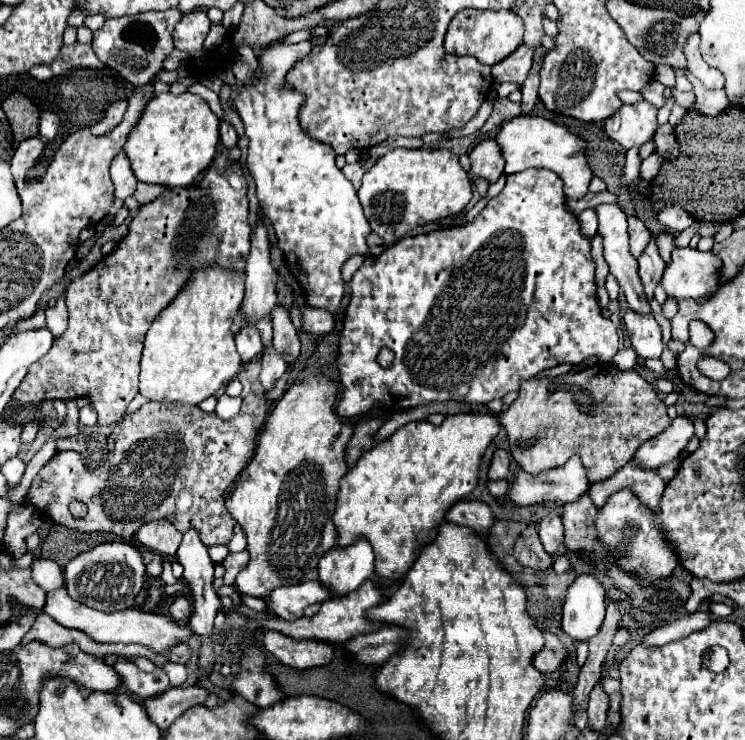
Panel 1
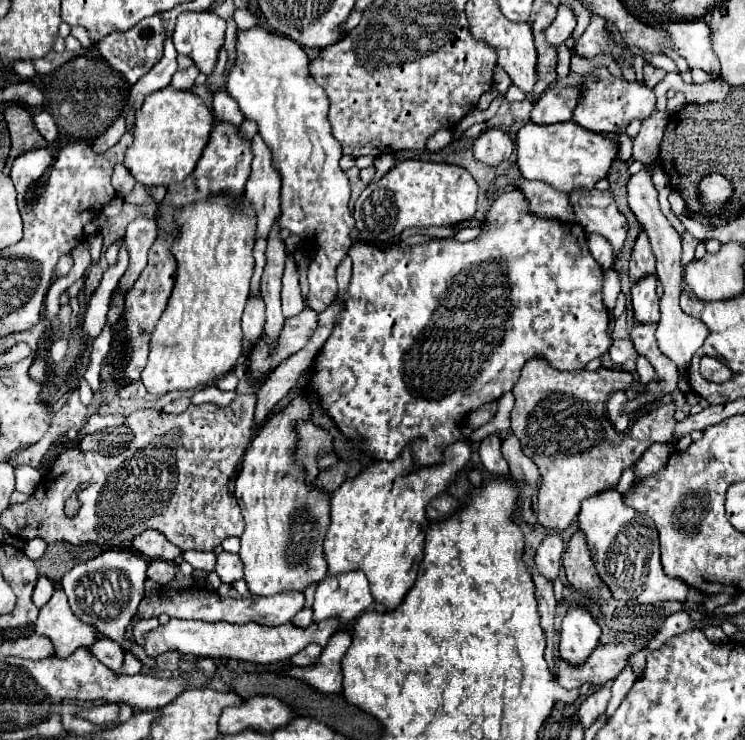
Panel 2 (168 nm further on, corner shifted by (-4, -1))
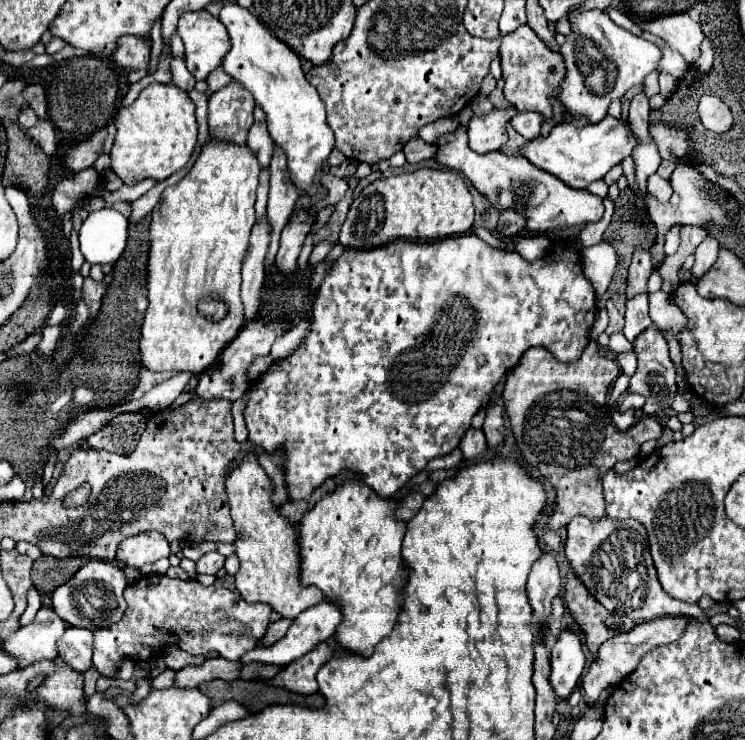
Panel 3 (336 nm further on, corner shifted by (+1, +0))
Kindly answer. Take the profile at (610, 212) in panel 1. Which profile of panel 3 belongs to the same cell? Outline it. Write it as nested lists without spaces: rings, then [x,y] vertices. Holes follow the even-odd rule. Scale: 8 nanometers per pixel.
[[[459,126],[453,134],[441,136],[437,140],[439,152],[435,156],[437,162],[461,170],[471,184],[485,194],[491,204],[497,210],[515,208],[519,212],[527,214],[527,228],[531,232],[549,230],[557,226],[577,226],[587,222],[599,222],[603,218],[603,198],[591,194],[589,190],[575,190],[567,184],[563,184],[553,174],[547,174],[545,170],[539,170],[537,166],[531,166],[527,158],[523,156],[505,156],[501,152],[495,154],[477,154],[467,146],[467,130]]]

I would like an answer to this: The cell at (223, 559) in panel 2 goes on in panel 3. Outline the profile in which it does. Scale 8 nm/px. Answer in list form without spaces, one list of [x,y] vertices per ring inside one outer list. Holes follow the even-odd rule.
[[[207,552],[205,556],[201,556],[201,560],[197,562],[197,572],[199,574],[217,574],[225,564],[225,556],[215,552]]]

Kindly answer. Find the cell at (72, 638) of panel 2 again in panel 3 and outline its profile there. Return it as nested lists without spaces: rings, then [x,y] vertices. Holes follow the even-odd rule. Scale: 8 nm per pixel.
[[[41,606],[35,620],[23,626],[13,638],[3,640],[1,648],[19,660],[19,668],[37,660],[57,658],[57,640],[65,634],[67,624],[51,606]]]

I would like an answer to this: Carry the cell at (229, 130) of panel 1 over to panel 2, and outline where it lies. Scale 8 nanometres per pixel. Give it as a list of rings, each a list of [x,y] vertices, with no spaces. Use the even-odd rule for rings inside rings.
[[[220,89],[220,91],[214,93],[212,107],[216,111],[216,119],[220,119],[220,121],[230,121],[230,123],[234,123],[238,127],[242,123],[242,119],[244,119],[244,115],[240,115],[238,103],[226,93],[226,89]]]

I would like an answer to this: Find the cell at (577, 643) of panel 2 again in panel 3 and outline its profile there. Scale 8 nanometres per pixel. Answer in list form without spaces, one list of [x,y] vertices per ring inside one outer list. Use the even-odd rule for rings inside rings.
[[[563,628],[557,636],[557,642],[551,648],[551,676],[557,696],[569,698],[573,688],[579,684],[579,678],[585,668],[585,652],[581,638],[571,630]]]

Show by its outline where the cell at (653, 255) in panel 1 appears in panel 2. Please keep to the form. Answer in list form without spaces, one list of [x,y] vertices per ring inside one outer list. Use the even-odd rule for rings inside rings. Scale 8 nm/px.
[[[656,277],[642,279],[632,285],[632,309],[636,323],[658,323],[658,297],[656,297]]]

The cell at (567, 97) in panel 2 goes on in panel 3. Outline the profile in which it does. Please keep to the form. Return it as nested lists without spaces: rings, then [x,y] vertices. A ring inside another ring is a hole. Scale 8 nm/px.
[[[517,112],[511,118],[511,126],[525,138],[531,140],[541,132],[541,126],[545,122],[545,116],[541,112]]]

